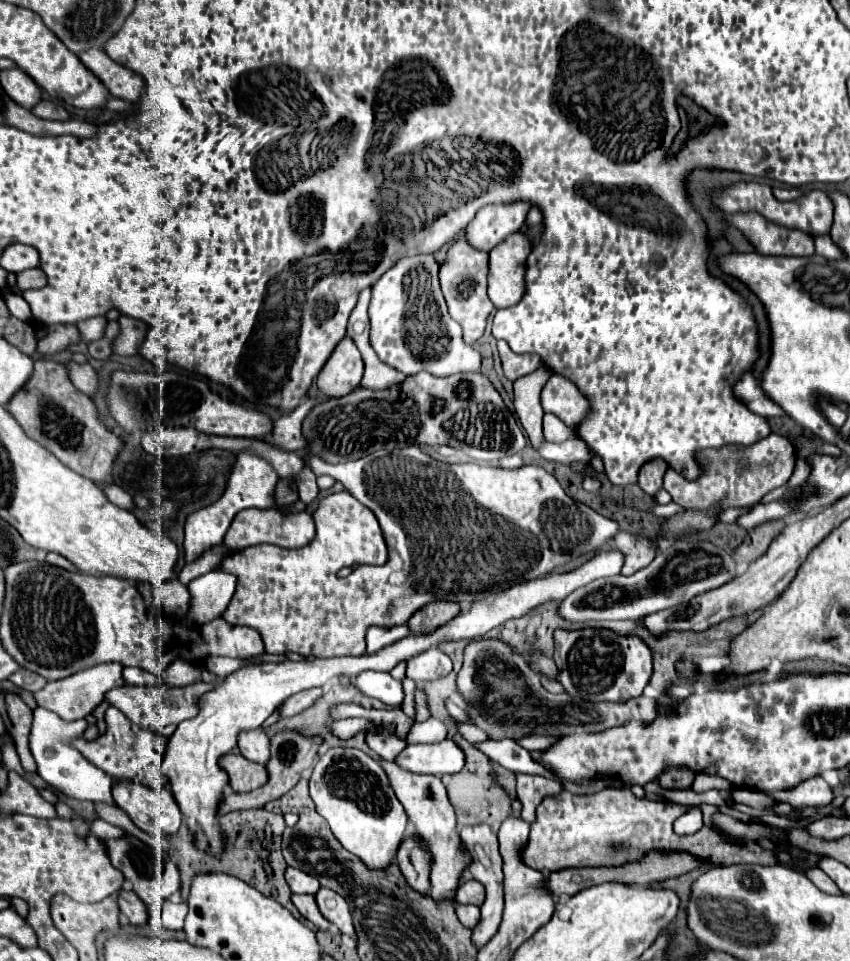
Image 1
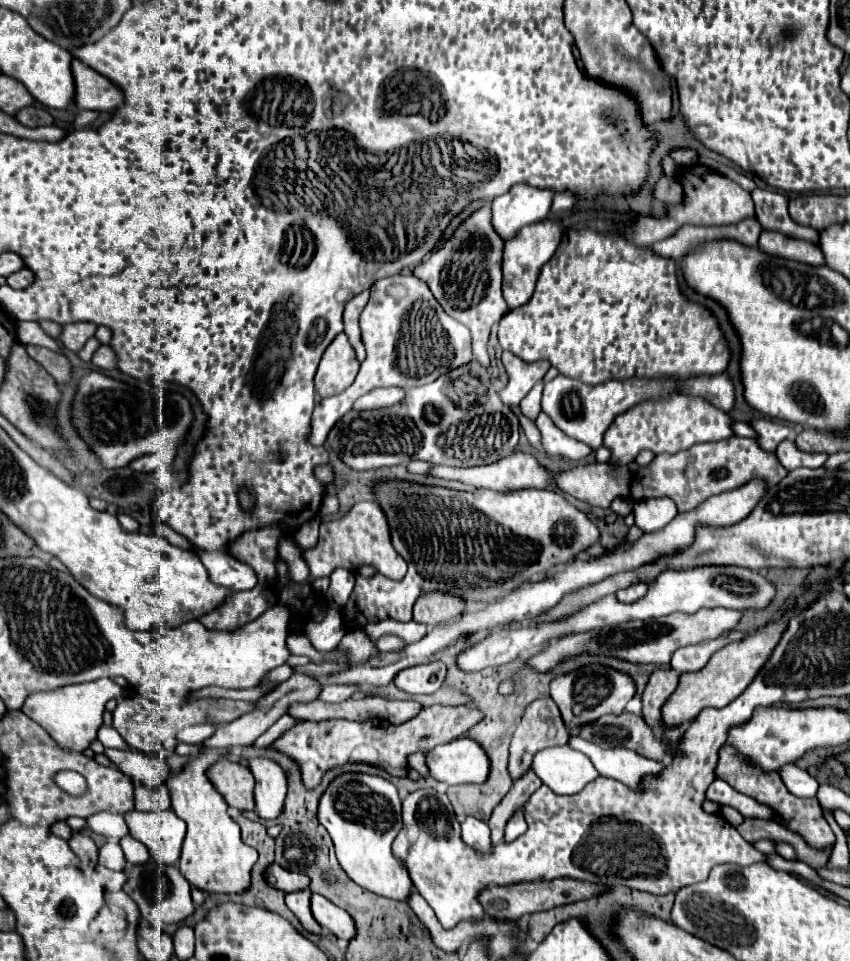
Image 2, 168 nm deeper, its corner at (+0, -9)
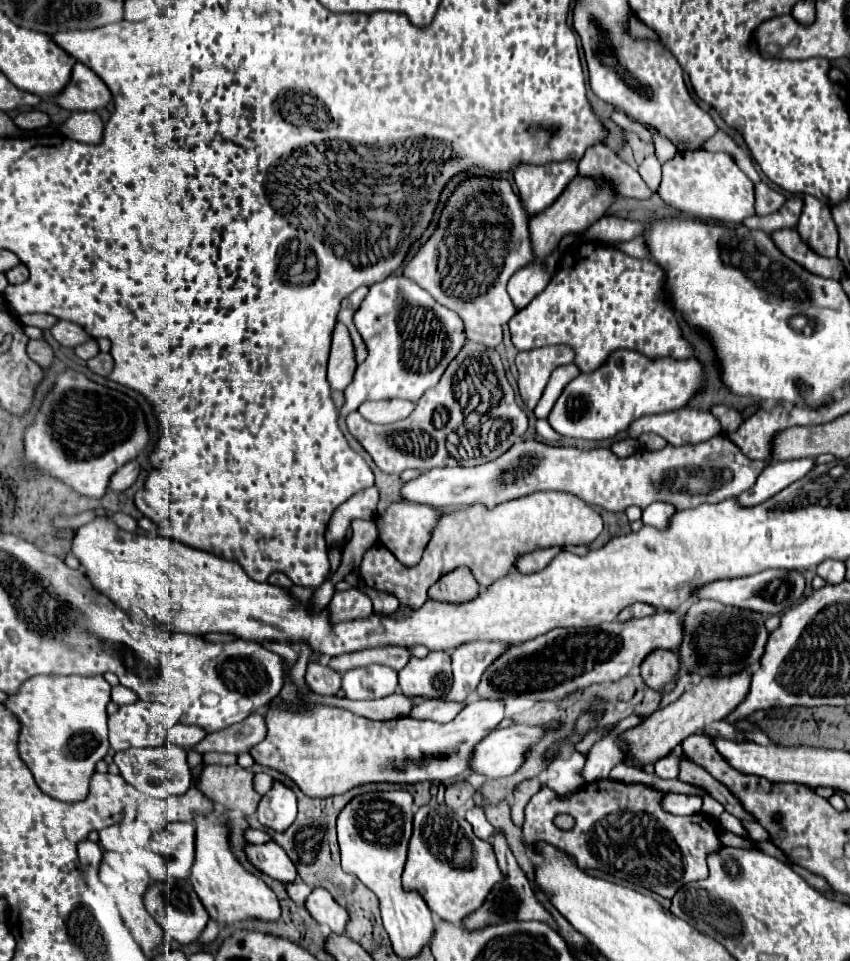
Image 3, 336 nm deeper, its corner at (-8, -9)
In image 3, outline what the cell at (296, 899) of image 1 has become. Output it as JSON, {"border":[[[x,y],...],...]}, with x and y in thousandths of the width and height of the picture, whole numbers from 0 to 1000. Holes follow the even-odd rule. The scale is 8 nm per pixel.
{"border":[[[348,916],[348,918],[344,918],[344,920],[339,920],[339,930],[341,930],[341,934],[351,941],[351,943],[358,943],[358,939],[360,939],[360,934],[365,932],[365,928],[367,928],[367,924],[360,920],[360,918],[355,918],[355,916]]]}

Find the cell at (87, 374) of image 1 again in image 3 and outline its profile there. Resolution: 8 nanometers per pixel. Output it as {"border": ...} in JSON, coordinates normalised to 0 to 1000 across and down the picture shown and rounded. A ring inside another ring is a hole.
{"border":[[[35,354],[31,366],[47,383],[59,383],[64,377],[64,364],[54,354]]]}

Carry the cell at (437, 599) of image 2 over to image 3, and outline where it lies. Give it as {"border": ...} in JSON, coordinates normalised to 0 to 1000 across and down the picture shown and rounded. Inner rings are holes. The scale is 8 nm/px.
{"border":[[[536,591],[534,595],[522,597],[506,614],[506,624],[520,624],[527,629],[546,629],[562,620],[565,610],[558,604],[555,595],[551,591]]]}

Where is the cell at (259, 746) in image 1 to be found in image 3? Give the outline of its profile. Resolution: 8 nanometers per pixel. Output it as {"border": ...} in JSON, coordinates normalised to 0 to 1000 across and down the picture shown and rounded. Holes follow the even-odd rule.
{"border":[[[322,812],[320,822],[315,822],[301,843],[304,853],[327,866],[334,866],[348,851],[348,826],[329,812]]]}

